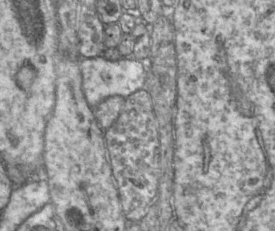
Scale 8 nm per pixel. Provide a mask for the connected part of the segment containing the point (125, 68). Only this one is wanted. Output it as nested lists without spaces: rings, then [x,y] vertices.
[[[103,56],[80,58],[82,90],[87,103],[96,108],[111,96],[127,98],[146,88],[147,66],[134,57],[109,61]]]

